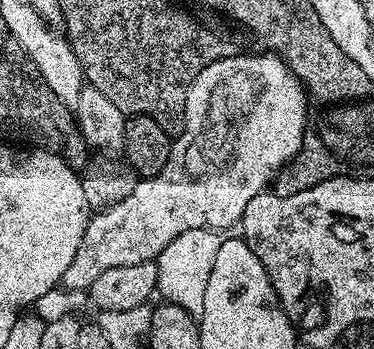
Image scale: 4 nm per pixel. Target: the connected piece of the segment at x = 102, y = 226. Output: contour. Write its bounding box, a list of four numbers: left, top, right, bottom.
[63,52,309,291]

